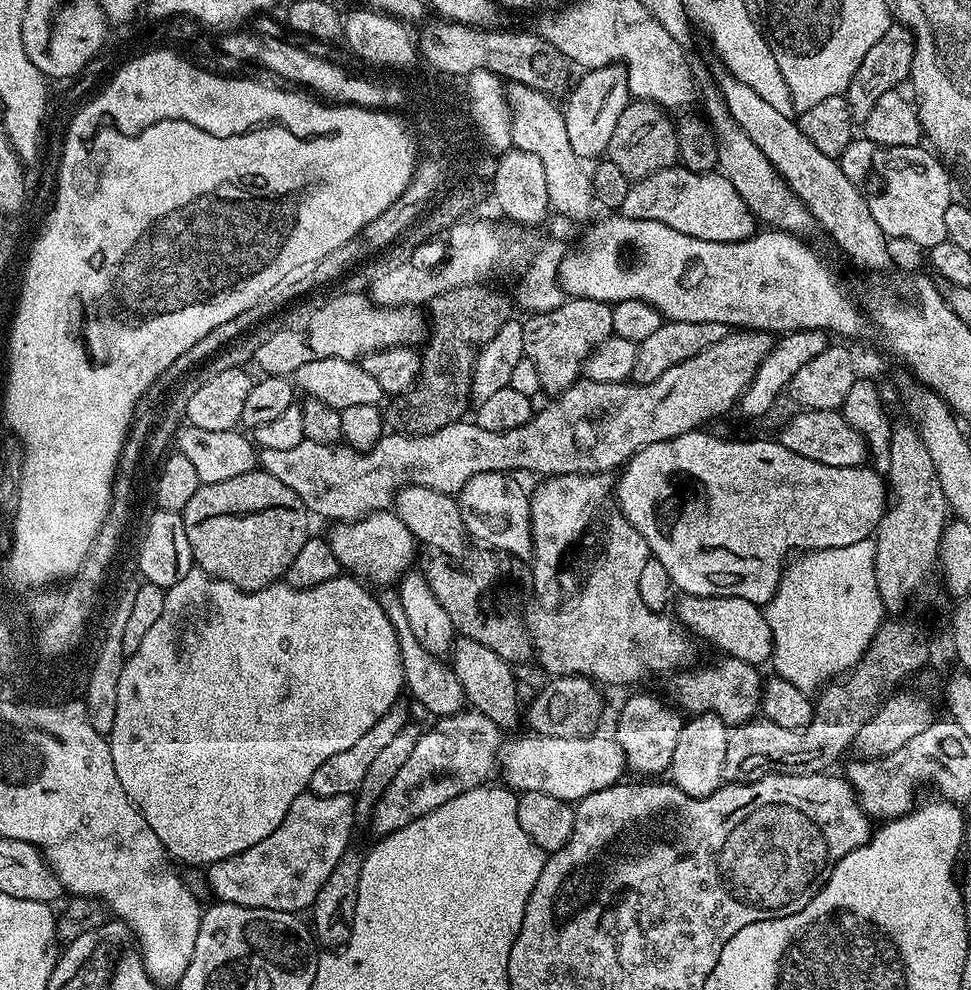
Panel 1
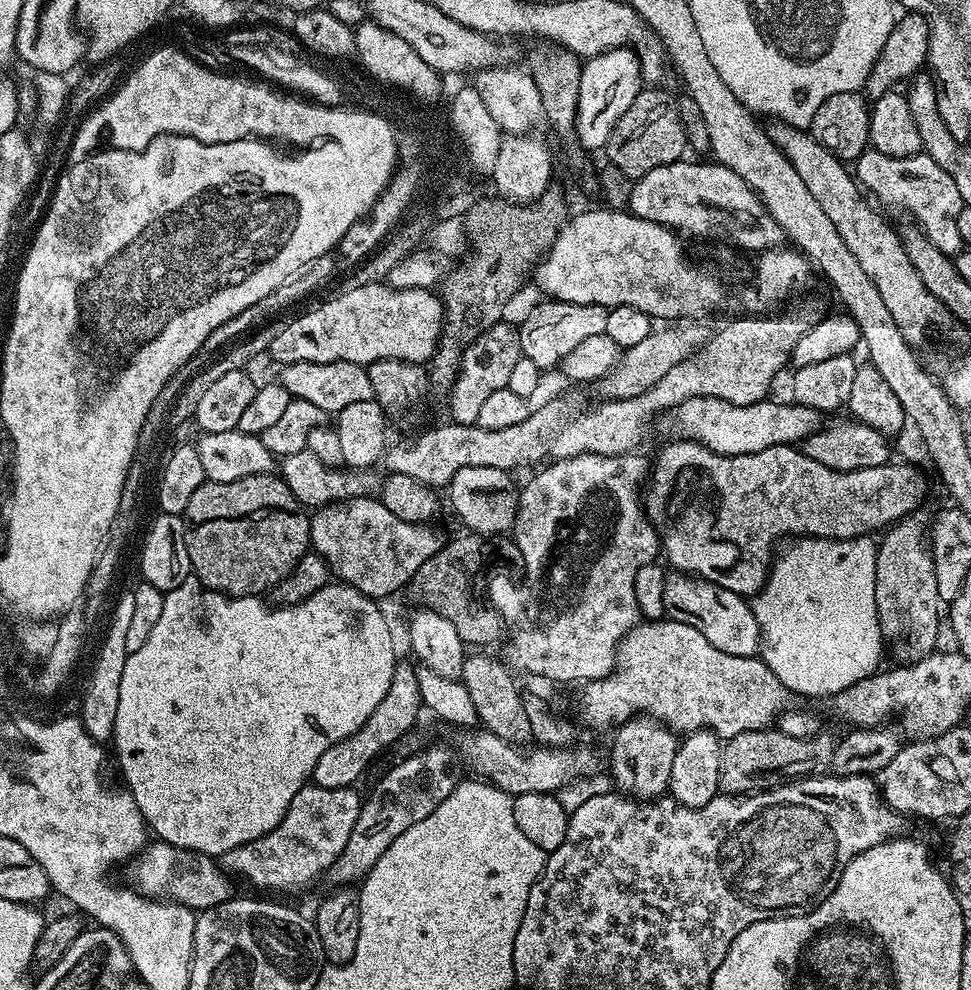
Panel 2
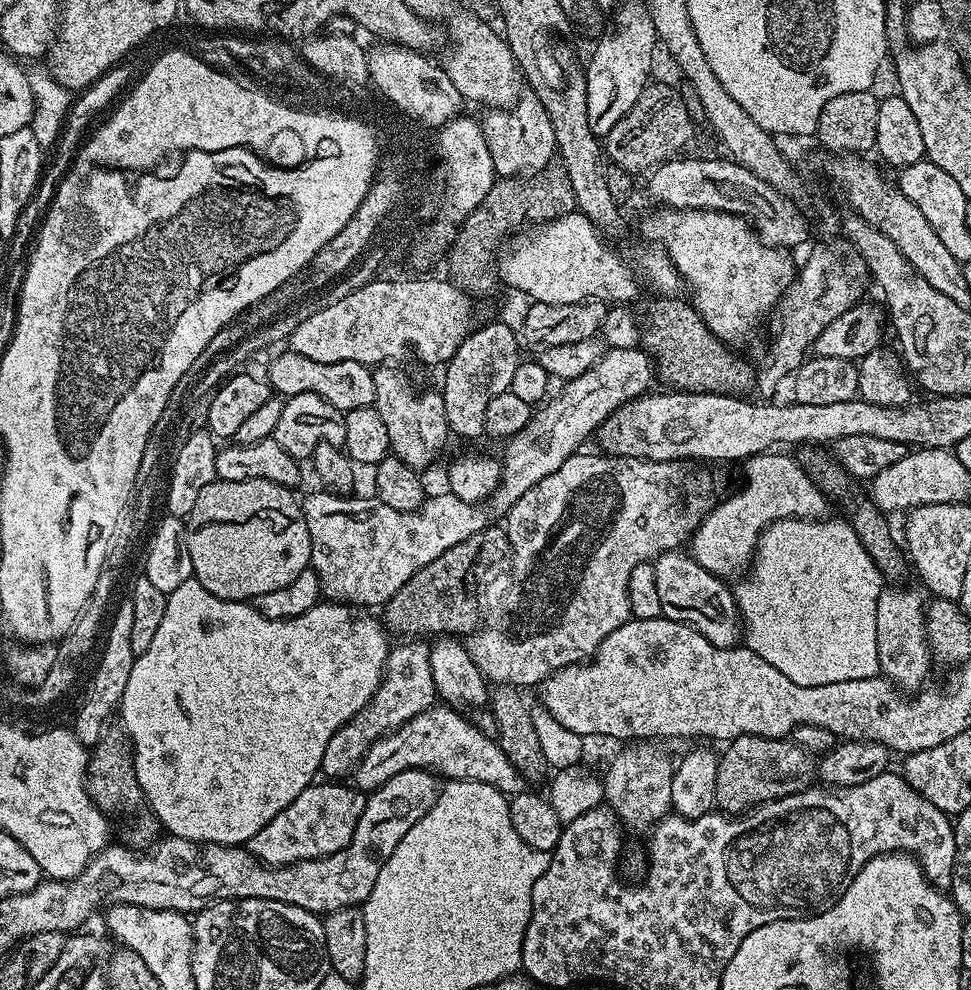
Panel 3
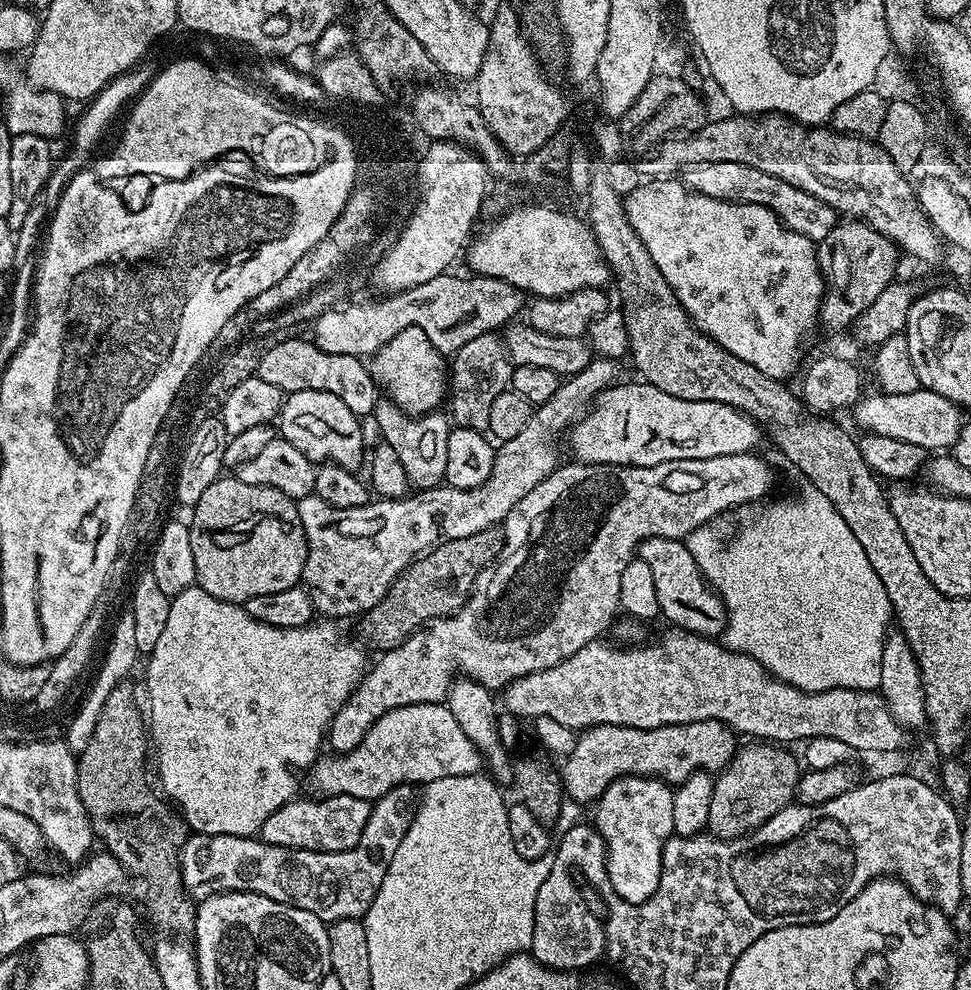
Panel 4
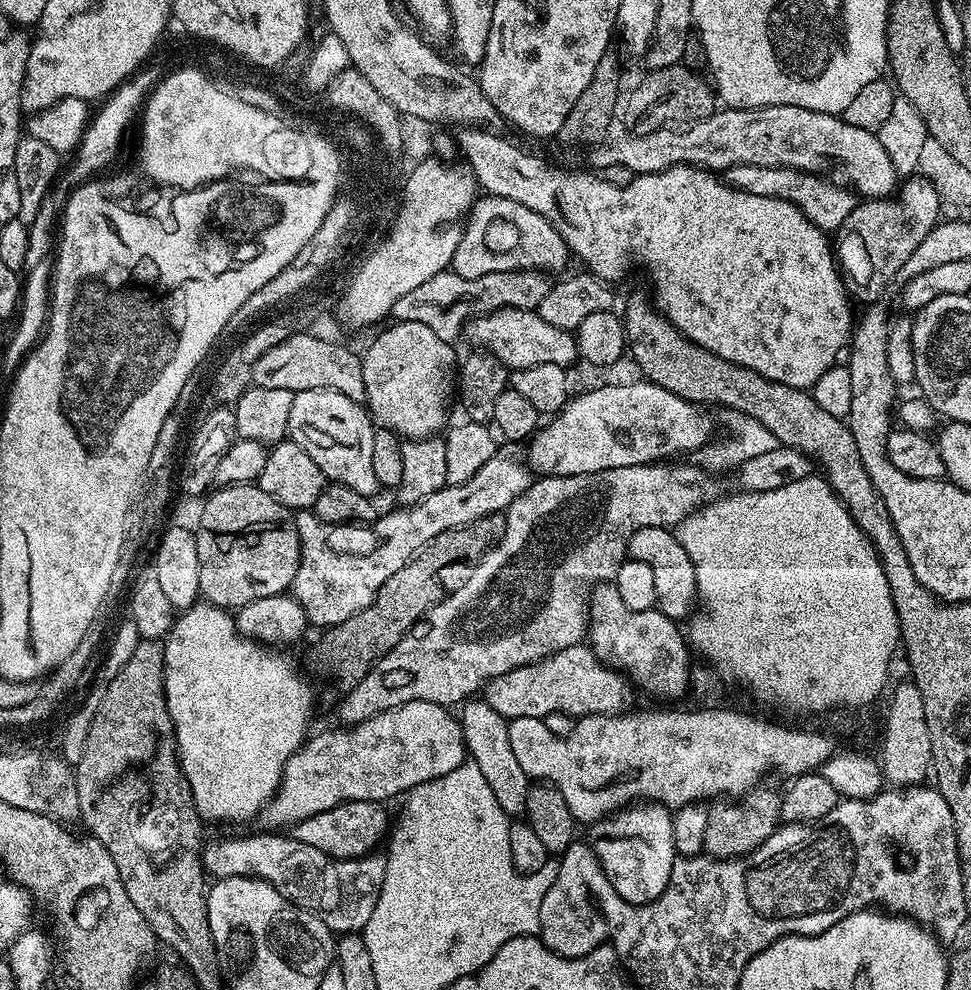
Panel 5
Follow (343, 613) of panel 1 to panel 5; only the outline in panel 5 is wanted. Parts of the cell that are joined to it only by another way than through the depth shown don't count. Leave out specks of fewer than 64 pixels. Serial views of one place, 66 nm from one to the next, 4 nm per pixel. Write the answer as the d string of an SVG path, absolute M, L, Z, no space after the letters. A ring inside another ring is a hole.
M197 602L185 608L172 621L172 629L163 641L164 646L164 697L168 713L172 719L172 733L176 736L176 755L180 769L184 772L186 782L192 791L192 800L196 803L196 812L201 821L208 820L248 820L259 817L268 801L276 795L276 787L284 777L284 767L300 745L309 735L308 723L312 720L312 688L300 668L287 656L287 651L275 650L265 646L258 640L242 635L236 628L236 621L231 611L218 607L216 604Z

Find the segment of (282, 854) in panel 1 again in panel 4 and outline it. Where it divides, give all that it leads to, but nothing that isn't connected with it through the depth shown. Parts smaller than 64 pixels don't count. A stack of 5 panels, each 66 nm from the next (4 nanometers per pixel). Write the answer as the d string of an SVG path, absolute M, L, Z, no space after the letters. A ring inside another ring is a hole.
M350 794L337 796L320 796L316 800L294 798L282 805L266 822L262 822L258 836L274 846L286 846L298 850L315 852L341 852L350 850L362 838L366 822L372 813L373 801L362 798L350 798Z

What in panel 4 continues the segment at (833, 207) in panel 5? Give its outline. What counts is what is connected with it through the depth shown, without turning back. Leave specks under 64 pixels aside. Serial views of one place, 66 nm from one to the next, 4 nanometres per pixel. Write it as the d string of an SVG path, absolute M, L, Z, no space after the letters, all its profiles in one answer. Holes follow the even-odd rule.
M742 162L693 164L687 169L686 183L692 191L701 192L710 198L732 200L736 204L766 206L783 221L788 229L810 238L816 244L824 240L838 223L838 214L820 199L814 198L804 190L798 190L796 186L782 182L780 178L766 174L766 170L758 170Z

